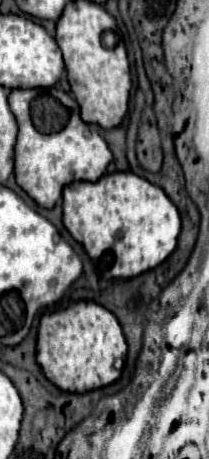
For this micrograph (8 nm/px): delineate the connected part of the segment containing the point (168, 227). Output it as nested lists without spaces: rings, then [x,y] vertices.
[[[114,172],[106,174],[96,182],[72,182],[64,188],[64,226],[76,242],[84,246],[96,272],[102,278],[136,278],[142,272],[148,272],[162,264],[176,248],[180,234],[180,214],[172,200],[160,186],[150,184],[148,180],[132,172]]]

